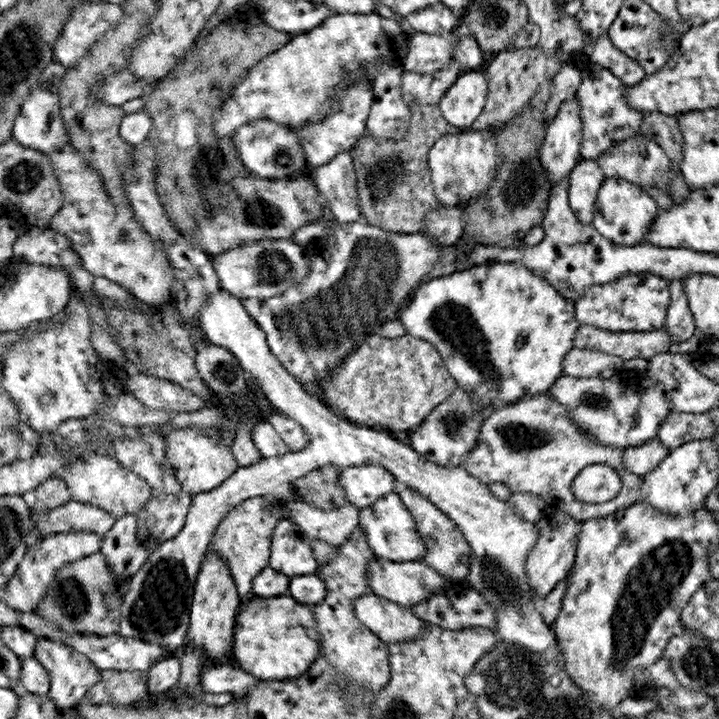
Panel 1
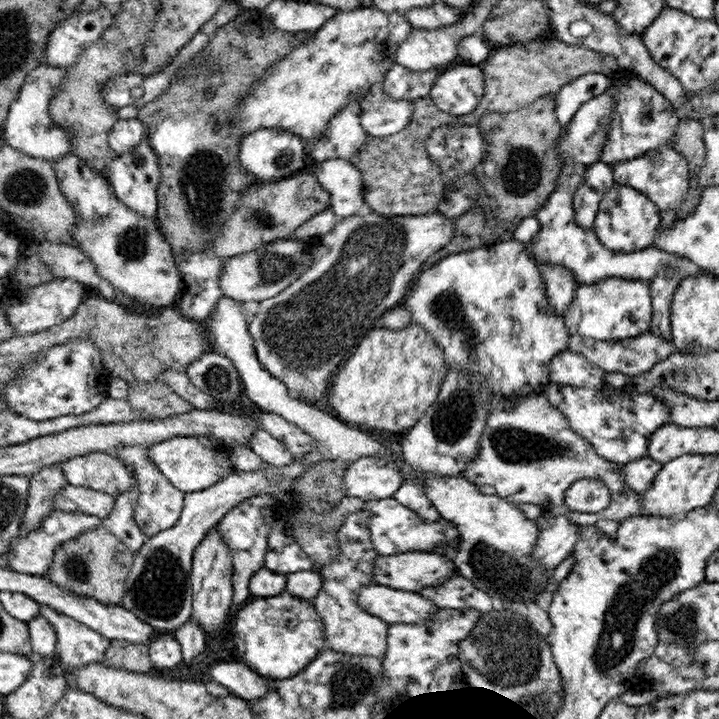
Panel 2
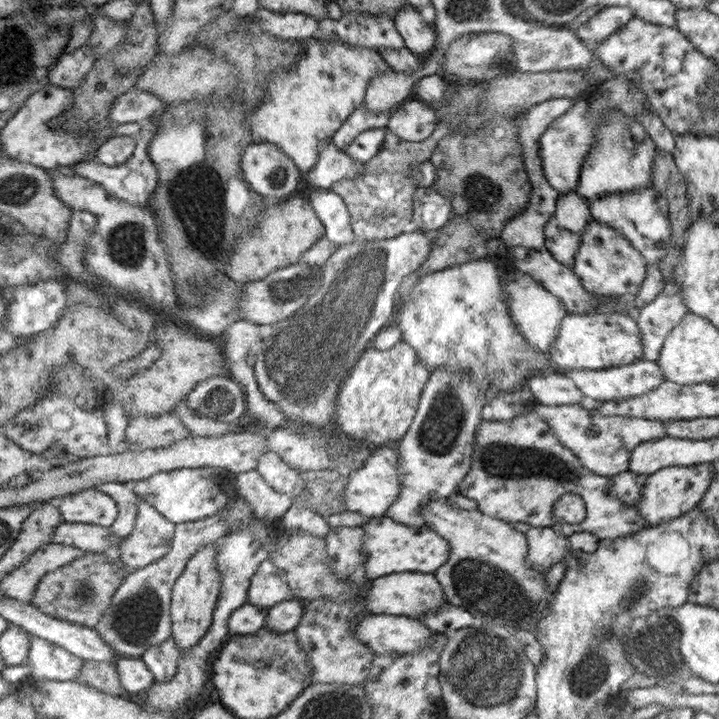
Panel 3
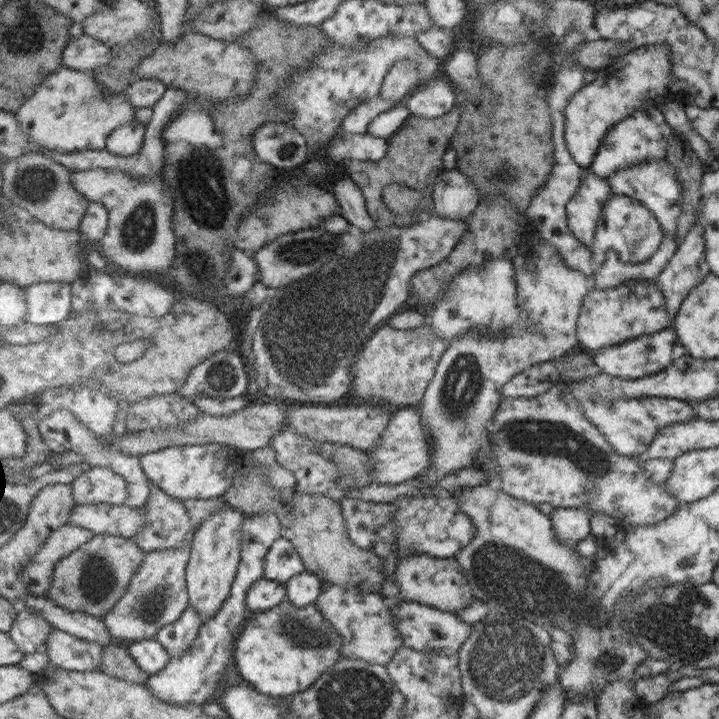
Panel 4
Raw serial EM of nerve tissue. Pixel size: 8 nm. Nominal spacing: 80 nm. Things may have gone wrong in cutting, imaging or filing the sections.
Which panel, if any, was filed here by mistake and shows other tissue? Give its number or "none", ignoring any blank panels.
none

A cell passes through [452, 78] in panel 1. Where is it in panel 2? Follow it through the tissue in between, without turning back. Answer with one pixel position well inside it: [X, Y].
[403, 85]

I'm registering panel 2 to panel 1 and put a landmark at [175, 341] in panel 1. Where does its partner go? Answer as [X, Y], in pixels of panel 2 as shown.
[174, 346]

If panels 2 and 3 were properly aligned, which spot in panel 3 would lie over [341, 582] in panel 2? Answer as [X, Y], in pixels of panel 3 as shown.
[325, 613]

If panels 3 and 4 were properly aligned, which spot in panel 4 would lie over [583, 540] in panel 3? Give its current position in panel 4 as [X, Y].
[606, 523]

